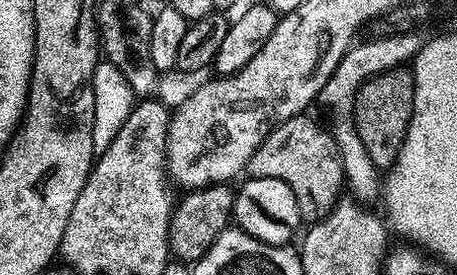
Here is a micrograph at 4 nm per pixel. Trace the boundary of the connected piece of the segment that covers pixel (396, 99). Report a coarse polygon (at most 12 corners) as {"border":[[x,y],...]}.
{"border":[[385,71],[353,96],[353,124],[392,168],[413,112],[413,73]]}

